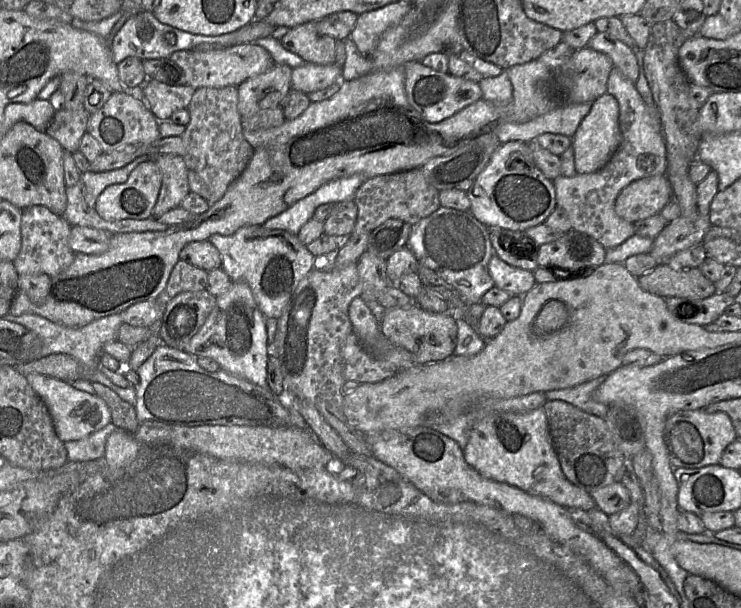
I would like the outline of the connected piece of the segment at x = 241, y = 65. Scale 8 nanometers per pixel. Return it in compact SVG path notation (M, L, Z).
M243 43L229 48L181 50L174 52L169 59L182 68L187 85L195 90L203 87L237 87L247 79L262 74L275 65L271 55L255 43Z

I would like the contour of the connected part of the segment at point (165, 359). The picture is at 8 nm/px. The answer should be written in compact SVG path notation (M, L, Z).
M166 345L157 346L150 357L137 369L139 383L134 386L136 390L135 413L139 423L146 421L157 421L170 425L180 426L203 426L203 425L241 425L241 426L267 426L272 428L294 427L299 429L308 429L303 417L293 408L284 406L277 395L275 395L267 386L258 386L248 380L233 375L225 370L209 372L197 363L197 357L183 350L168 347Z

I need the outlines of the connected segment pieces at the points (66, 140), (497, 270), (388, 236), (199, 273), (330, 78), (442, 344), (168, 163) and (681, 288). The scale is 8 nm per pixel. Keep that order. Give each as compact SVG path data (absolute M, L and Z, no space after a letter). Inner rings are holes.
M85 109L56 111L44 132L55 139L64 151L73 153L78 150L80 140L86 133L89 118L90 114Z
M497 255L491 257L488 270L495 286L511 295L523 296L536 284L533 272L511 266Z
M389 219L369 236L366 252L387 259L397 250L406 247L412 224L399 219Z
M179 260L173 267L165 293L169 299L183 292L204 290L208 283L208 272Z
M304 63L293 69L291 89L308 94L341 81L345 81L342 77L342 66L336 63L329 65Z
M415 303L406 307L386 309L380 322L383 335L393 344L408 350L415 357L417 365L443 361L454 355L457 343L456 314L433 313L423 310Z
M162 154L152 159L162 174L161 189L152 212L152 217L158 219L169 210L179 207L190 192L189 169L180 155Z
M666 262L639 276L637 280L643 290L663 298L705 299L716 291L715 284L699 268L674 269Z

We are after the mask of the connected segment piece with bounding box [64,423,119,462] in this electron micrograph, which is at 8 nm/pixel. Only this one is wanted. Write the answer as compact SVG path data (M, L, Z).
M109 423L102 429L80 440L64 442L68 461L86 462L102 458L105 454L107 438L116 429L119 428Z

